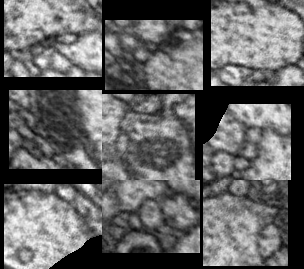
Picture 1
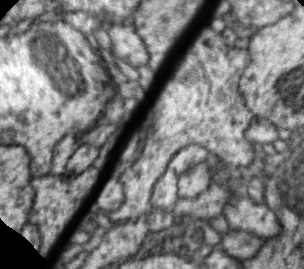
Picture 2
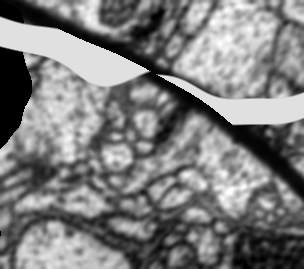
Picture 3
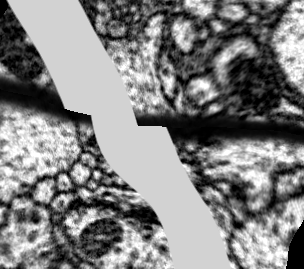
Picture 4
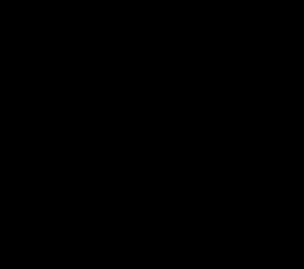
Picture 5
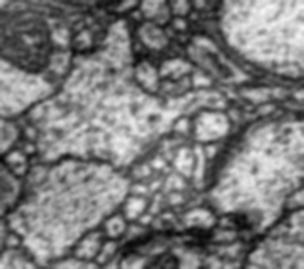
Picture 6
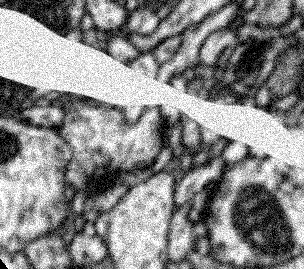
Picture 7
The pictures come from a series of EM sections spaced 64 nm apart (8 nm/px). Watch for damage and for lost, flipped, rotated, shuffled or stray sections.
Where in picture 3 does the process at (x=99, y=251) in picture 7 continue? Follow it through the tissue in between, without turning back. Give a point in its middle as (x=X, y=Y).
(x=280, y=91)

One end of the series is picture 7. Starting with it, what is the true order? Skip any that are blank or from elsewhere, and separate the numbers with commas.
7, 2, 3, 6, 4, 1

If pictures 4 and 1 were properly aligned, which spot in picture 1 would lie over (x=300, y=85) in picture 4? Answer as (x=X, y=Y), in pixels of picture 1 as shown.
(x=94, y=135)

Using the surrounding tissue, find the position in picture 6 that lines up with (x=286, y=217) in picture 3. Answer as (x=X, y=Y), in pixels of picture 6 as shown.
(x=74, y=20)

